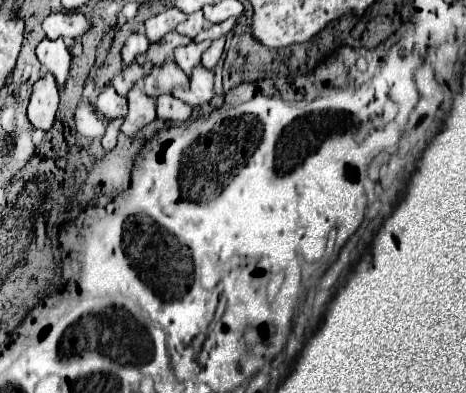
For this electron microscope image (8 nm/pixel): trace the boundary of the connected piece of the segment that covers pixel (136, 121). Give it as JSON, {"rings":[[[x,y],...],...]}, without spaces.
{"rings":[[[135,85],[129,95],[129,113],[123,119],[121,125],[121,133],[125,135],[135,135],[137,131],[141,131],[145,125],[149,125],[151,121],[155,121],[155,99],[145,95],[145,91],[141,91],[139,85]]]}

